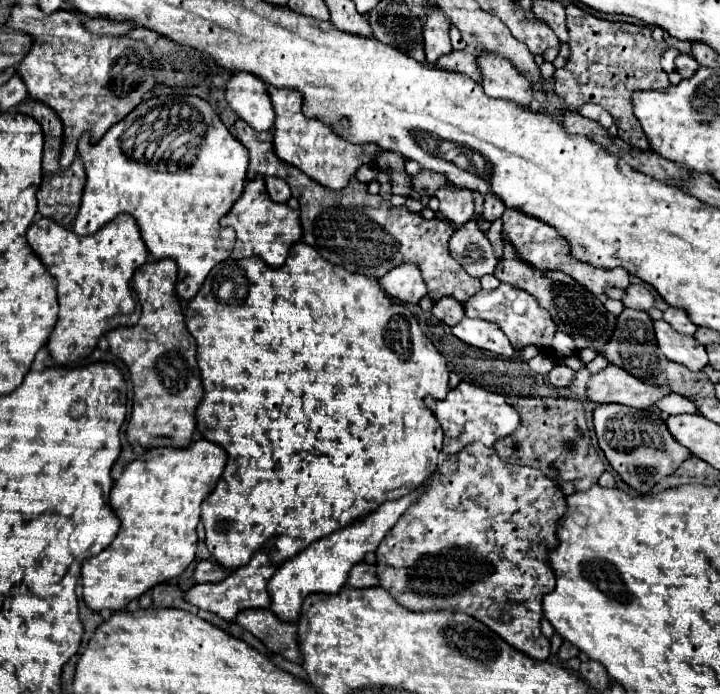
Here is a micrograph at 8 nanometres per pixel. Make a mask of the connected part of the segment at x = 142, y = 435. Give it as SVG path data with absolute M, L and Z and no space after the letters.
M172 258L148 260L140 266L134 272L134 290L142 304L142 316L136 326L122 326L108 332L110 352L126 362L134 382L132 418L126 436L130 444L144 448L158 444L160 436L172 438L176 446L188 446L196 430L196 406L204 396L196 366L196 346L186 330L182 304L176 294L176 278L178 266Z

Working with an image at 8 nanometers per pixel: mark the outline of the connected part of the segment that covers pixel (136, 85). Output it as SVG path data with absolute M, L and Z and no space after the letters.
M16 4L6 26L28 32L34 38L34 46L20 62L18 74L26 82L28 94L54 108L64 124L62 168L72 164L76 144L84 132L90 132L90 142L98 142L110 126L130 114L156 86L158 72L150 60L154 54L142 40L90 34L74 10L58 10L46 16L38 4Z

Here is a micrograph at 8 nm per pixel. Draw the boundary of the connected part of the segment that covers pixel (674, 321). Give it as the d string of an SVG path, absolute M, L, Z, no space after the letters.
M668 308L668 310L664 312L664 320L666 320L676 332L682 332L682 334L694 334L694 332L696 332L696 324L692 324L688 312L682 310L682 308Z

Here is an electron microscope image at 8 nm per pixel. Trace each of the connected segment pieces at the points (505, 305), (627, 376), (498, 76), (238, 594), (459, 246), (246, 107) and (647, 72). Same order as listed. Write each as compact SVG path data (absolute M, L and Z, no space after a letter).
M500 284L492 292L480 290L466 300L464 310L466 310L468 318L482 318L482 320L488 320L488 322L492 320L494 324L498 324L502 328L502 332L508 336L514 350L522 350L526 346L536 346L540 352L552 354L550 344L554 340L554 334L558 332L558 326L552 320L552 316L548 314L548 310L542 308L538 304L538 300L532 294L528 294L526 290L514 288L512 284Z
M608 364L588 380L588 400L598 404L618 402L634 408L650 408L670 392L672 388L668 384L648 384L614 364Z
M480 54L478 64L482 70L482 88L492 98L506 98L520 106L530 106L532 86L530 82L504 58L492 54Z
M258 552L256 556L252 556L252 560L246 566L236 568L234 572L230 572L230 576L226 576L222 582L208 582L208 584L196 584L190 590L186 590L186 600L202 610L214 612L220 618L234 622L236 612L246 610L246 608L270 608L272 598L268 594L268 580L274 576L274 572L278 570L278 564L270 562L270 556L266 552Z
M476 220L462 224L450 240L450 252L460 262L460 266L476 278L492 274L496 268L496 256L490 240L478 228Z
M236 72L226 86L228 106L254 130L266 132L274 126L274 112L264 82L250 72Z
M576 4L566 6L566 20L568 20L568 30L570 30L570 42L568 42L570 60L564 68L558 68L558 72L554 74L554 78L556 78L554 92L558 96L562 96L574 108L580 108L582 104L588 104L588 102L600 104L614 118L614 124L618 126L618 136L626 144L630 144L632 148L636 148L640 152L648 152L650 144L644 136L644 130L640 128L640 122L634 116L632 94L638 92L638 90L652 90L652 88L668 88L670 86L668 74L660 68L660 58L668 50L668 44L666 42L654 42L652 30L648 26L630 24L630 22L602 20L602 18L596 18L596 16L588 14L586 10L582 10Z

